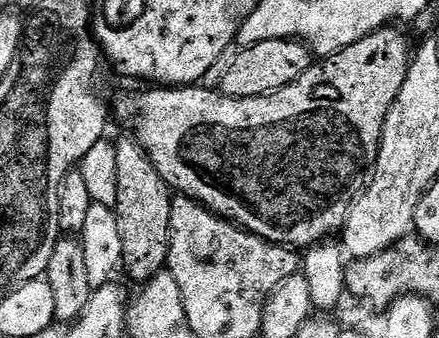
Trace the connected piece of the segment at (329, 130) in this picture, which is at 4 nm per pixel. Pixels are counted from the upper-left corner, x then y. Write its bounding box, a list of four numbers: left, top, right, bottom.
[112,27,412,251]

